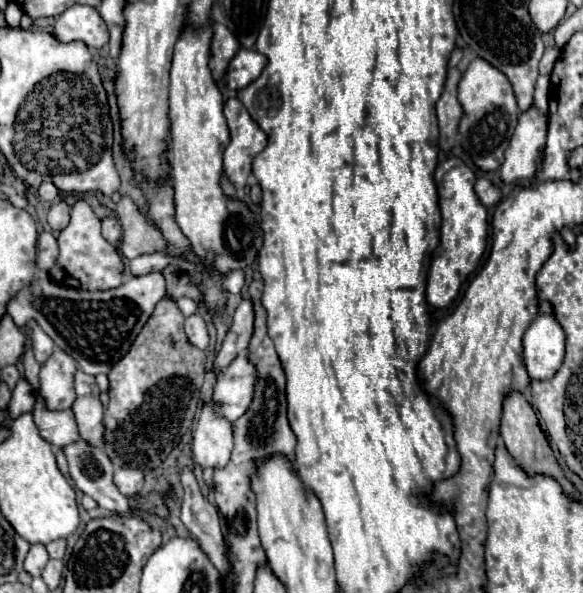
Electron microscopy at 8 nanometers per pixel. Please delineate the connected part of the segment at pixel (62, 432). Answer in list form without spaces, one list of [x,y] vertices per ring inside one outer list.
[[[37,398],[35,412],[33,412],[35,424],[39,428],[39,434],[53,446],[65,448],[73,442],[79,440],[75,416],[71,410],[61,410],[61,412],[51,412],[45,408],[43,400]]]

